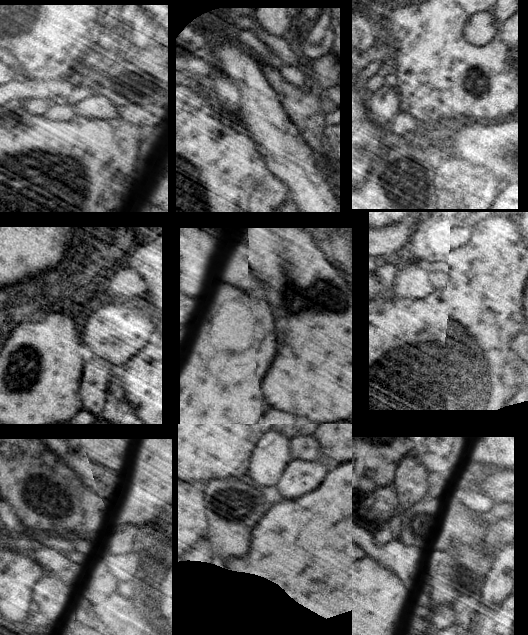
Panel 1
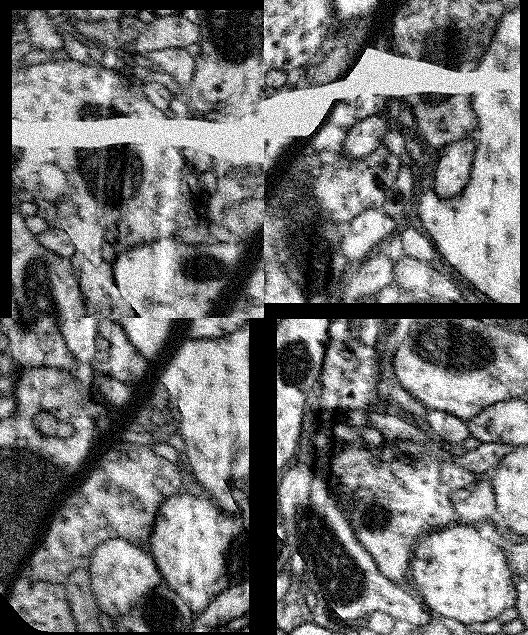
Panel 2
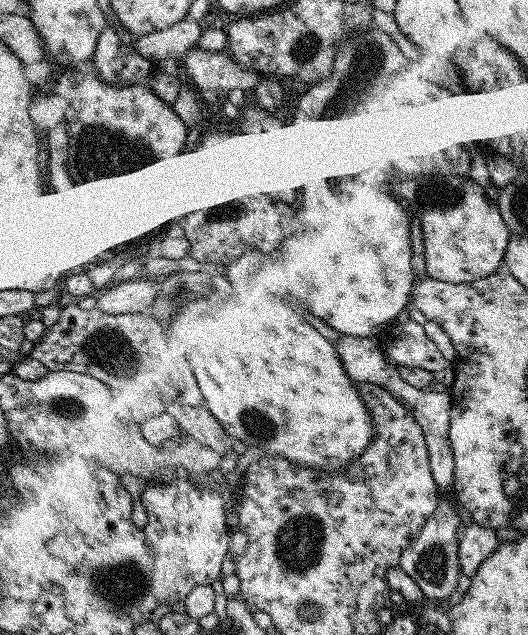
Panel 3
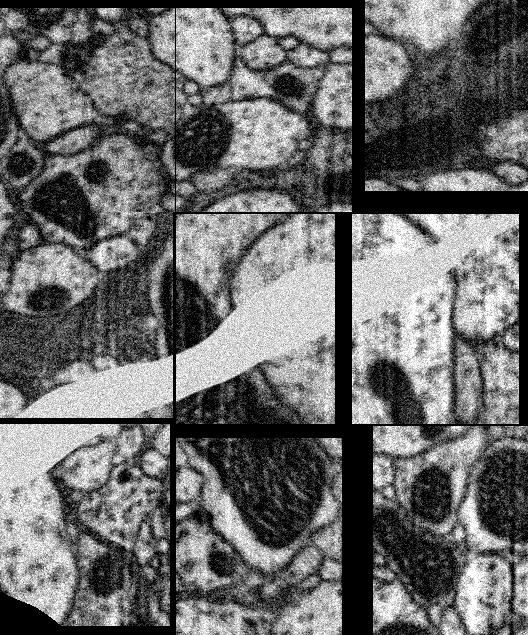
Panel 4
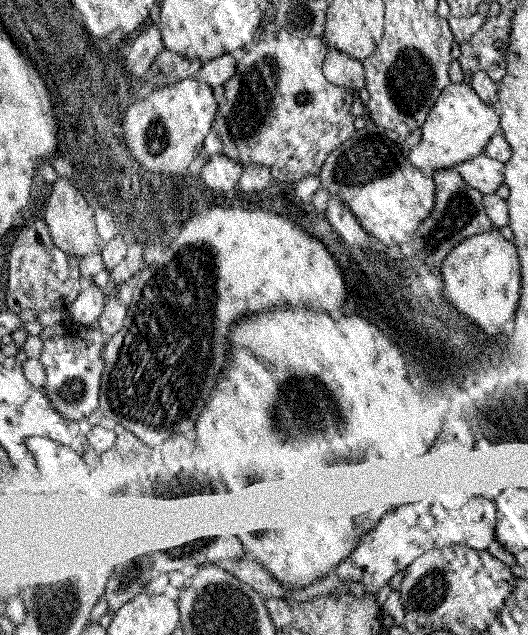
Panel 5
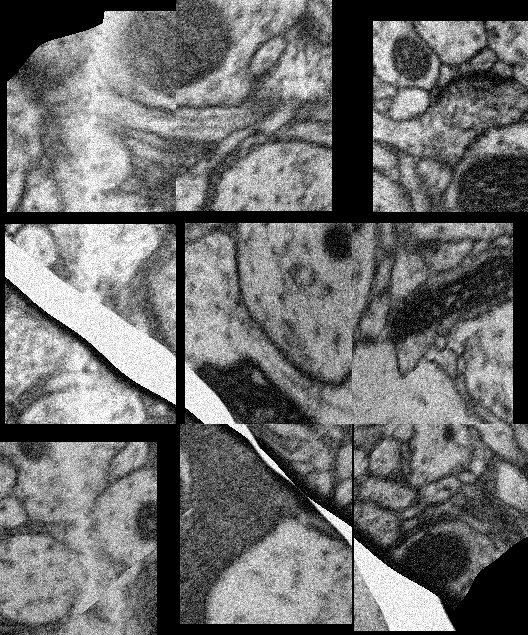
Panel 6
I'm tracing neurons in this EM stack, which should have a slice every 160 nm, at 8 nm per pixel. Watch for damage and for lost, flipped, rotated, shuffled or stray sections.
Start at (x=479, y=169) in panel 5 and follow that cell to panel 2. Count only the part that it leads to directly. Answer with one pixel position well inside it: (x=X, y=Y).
(x=226, y=607)

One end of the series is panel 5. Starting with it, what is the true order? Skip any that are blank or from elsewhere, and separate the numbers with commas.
5, 4, 6, 1, 2, 3

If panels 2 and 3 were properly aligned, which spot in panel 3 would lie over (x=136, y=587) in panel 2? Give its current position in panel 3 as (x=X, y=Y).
(x=527, y=257)

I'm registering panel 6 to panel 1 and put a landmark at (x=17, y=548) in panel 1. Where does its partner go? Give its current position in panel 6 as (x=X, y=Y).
(x=438, y=491)

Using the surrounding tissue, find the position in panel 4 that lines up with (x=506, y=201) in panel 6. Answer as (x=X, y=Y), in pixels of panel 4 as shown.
(x=496, y=490)

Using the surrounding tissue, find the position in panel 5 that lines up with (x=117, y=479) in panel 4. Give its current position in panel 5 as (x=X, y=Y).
(x=66, y=256)

